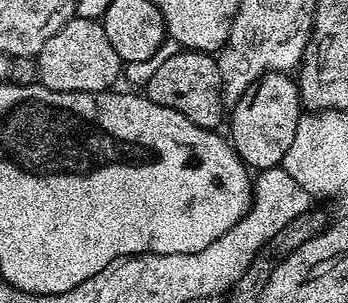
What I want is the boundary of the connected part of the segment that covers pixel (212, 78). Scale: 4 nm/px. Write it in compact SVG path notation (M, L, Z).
M180 49L177 52L177 55L164 60L161 58L155 64L157 67L148 79L146 97L166 109L174 109L174 113L182 113L182 117L186 117L186 121L194 121L194 125L219 128L219 123L226 119L226 104L216 59L207 51Z

